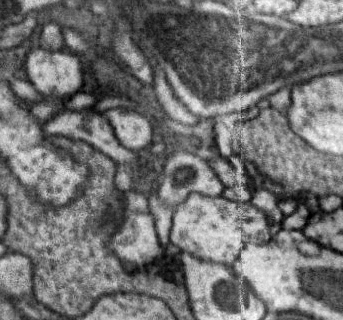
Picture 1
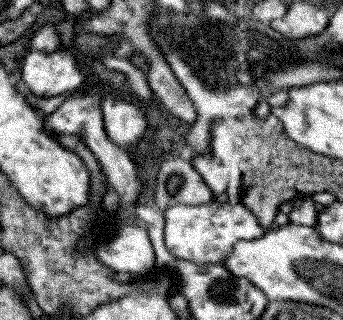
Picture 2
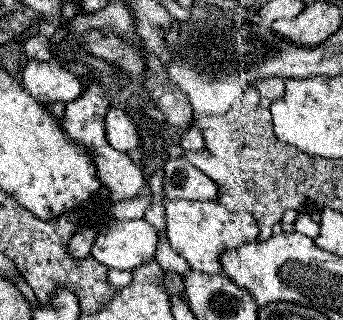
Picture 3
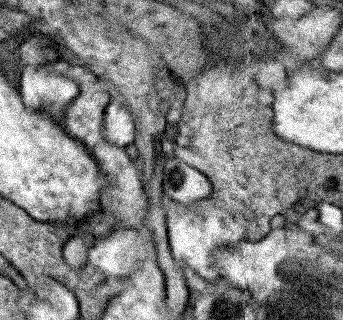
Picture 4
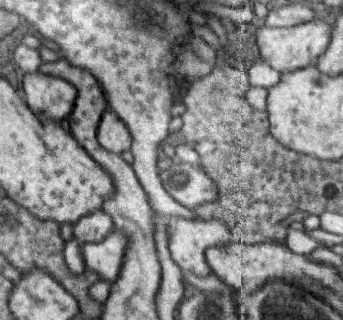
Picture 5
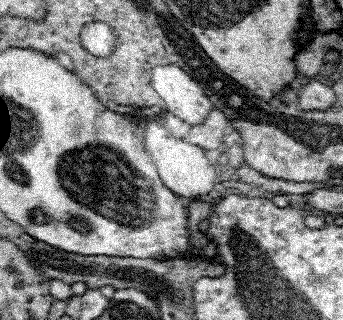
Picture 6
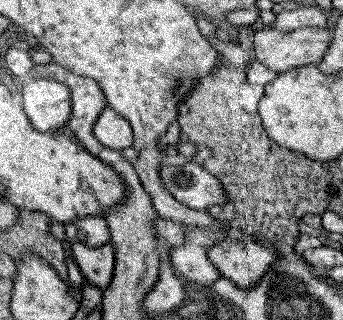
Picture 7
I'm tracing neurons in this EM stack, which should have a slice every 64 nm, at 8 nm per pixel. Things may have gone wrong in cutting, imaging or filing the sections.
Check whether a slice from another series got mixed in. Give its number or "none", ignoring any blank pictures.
6

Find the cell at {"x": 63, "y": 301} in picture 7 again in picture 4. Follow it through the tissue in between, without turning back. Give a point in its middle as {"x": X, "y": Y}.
{"x": 49, "y": 310}

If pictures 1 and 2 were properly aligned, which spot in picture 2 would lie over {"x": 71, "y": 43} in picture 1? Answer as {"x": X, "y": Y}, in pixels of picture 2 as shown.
{"x": 74, "y": 41}

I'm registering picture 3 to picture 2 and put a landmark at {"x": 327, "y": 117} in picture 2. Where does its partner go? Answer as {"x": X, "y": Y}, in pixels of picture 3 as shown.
{"x": 324, "y": 111}

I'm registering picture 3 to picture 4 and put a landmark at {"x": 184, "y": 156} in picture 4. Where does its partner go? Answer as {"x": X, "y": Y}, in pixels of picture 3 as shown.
{"x": 190, "y": 158}

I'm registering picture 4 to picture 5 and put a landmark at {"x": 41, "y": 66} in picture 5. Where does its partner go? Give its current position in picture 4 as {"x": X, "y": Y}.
{"x": 40, "y": 66}

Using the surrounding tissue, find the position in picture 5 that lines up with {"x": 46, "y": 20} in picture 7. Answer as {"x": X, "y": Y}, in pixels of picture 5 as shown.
{"x": 50, "y": 18}

